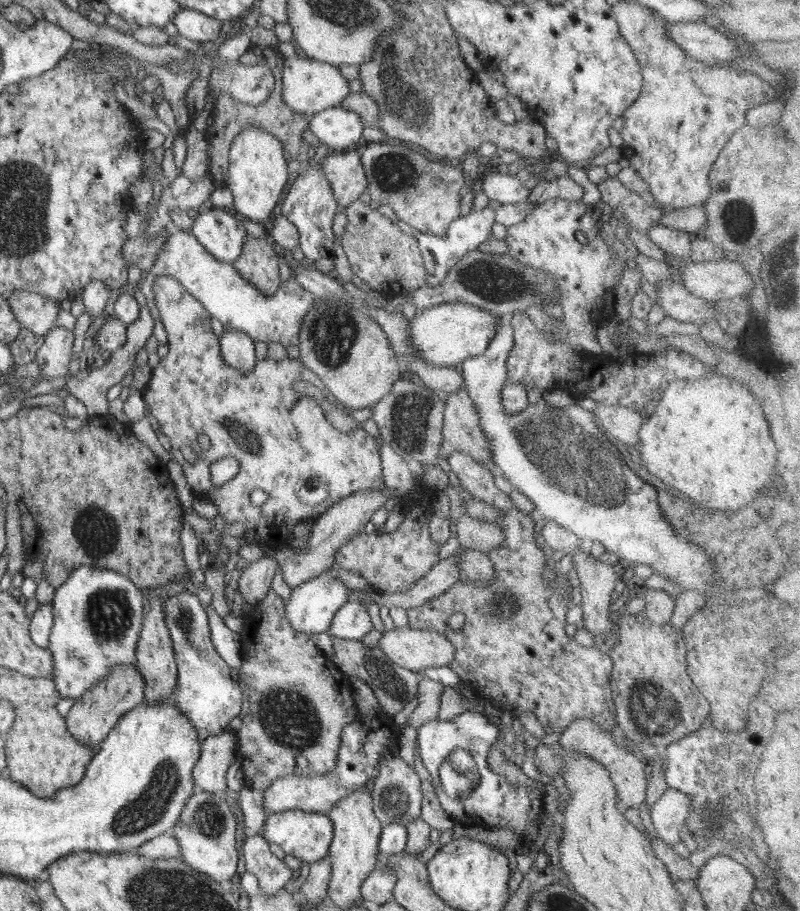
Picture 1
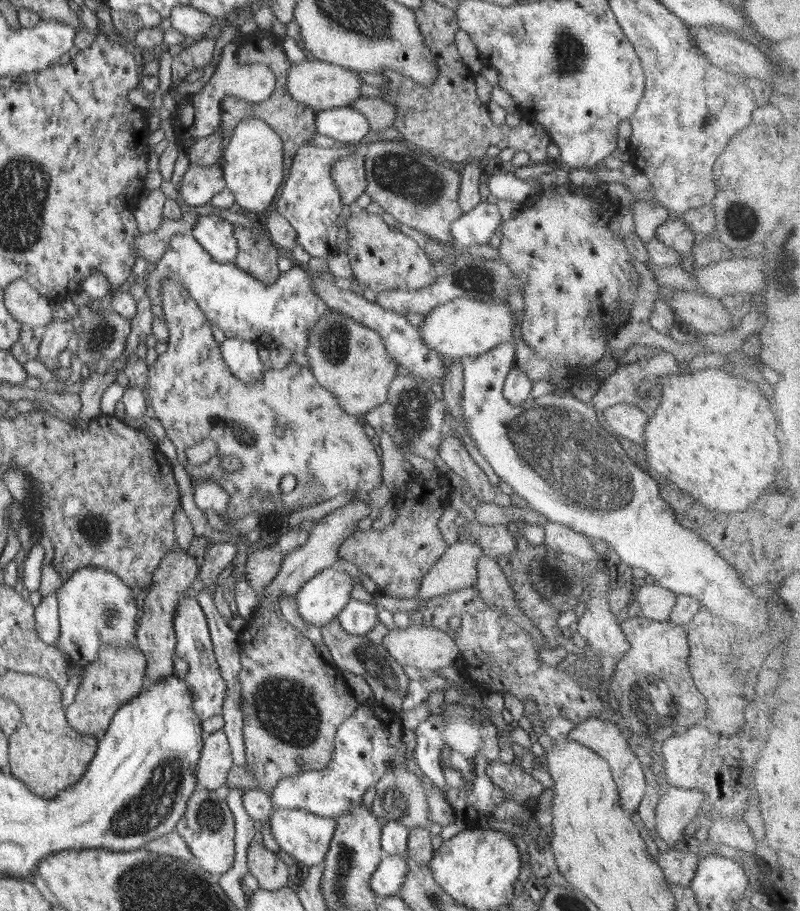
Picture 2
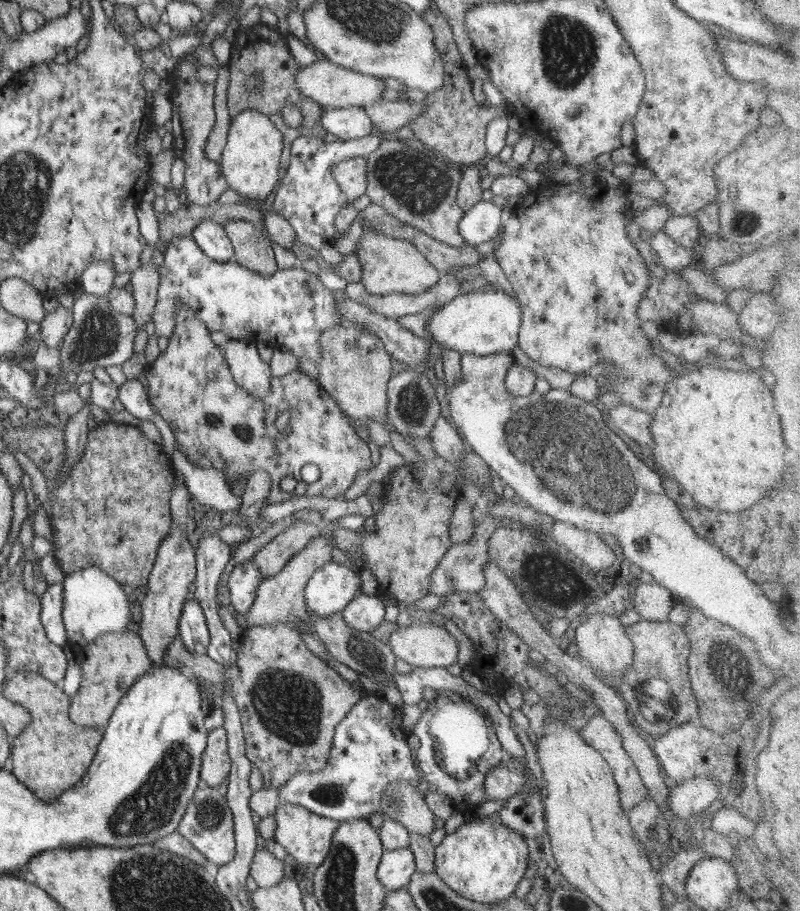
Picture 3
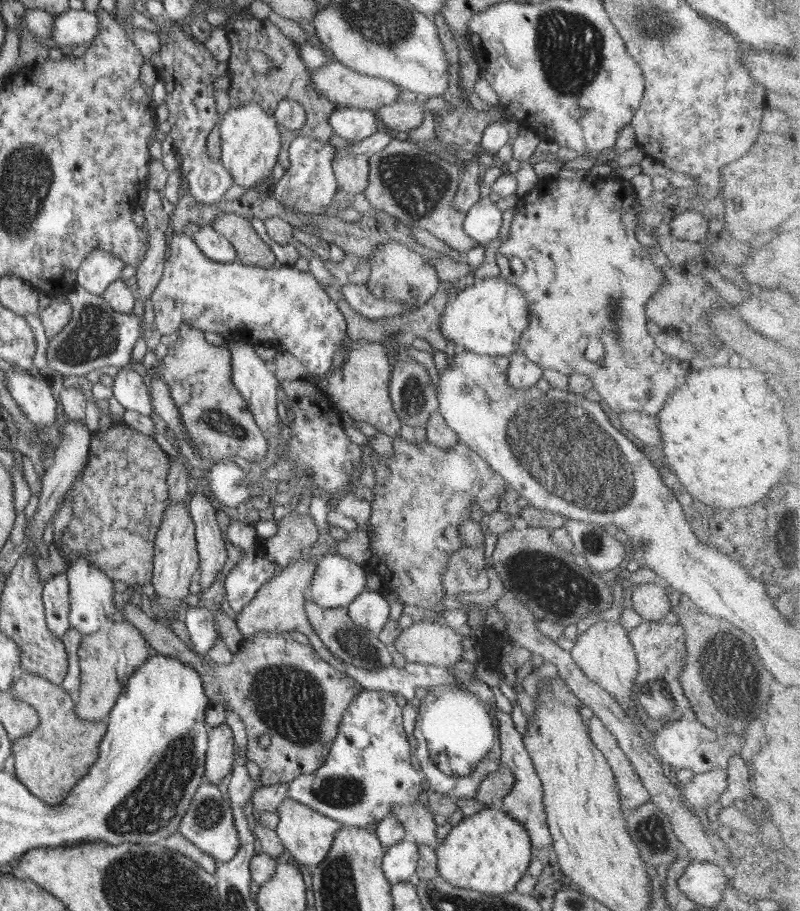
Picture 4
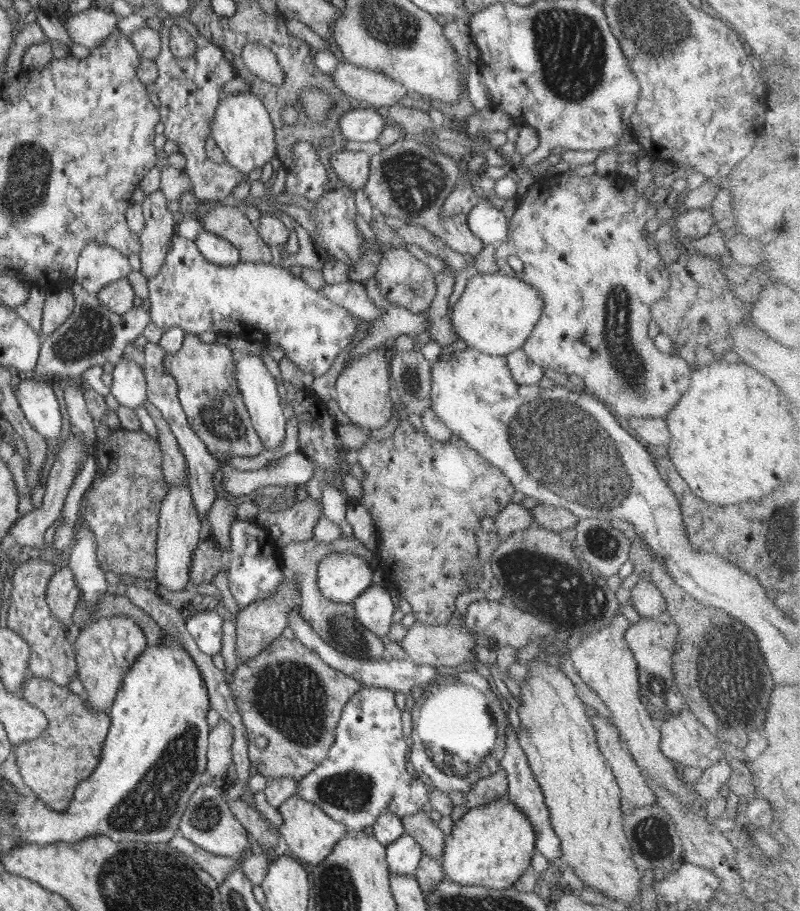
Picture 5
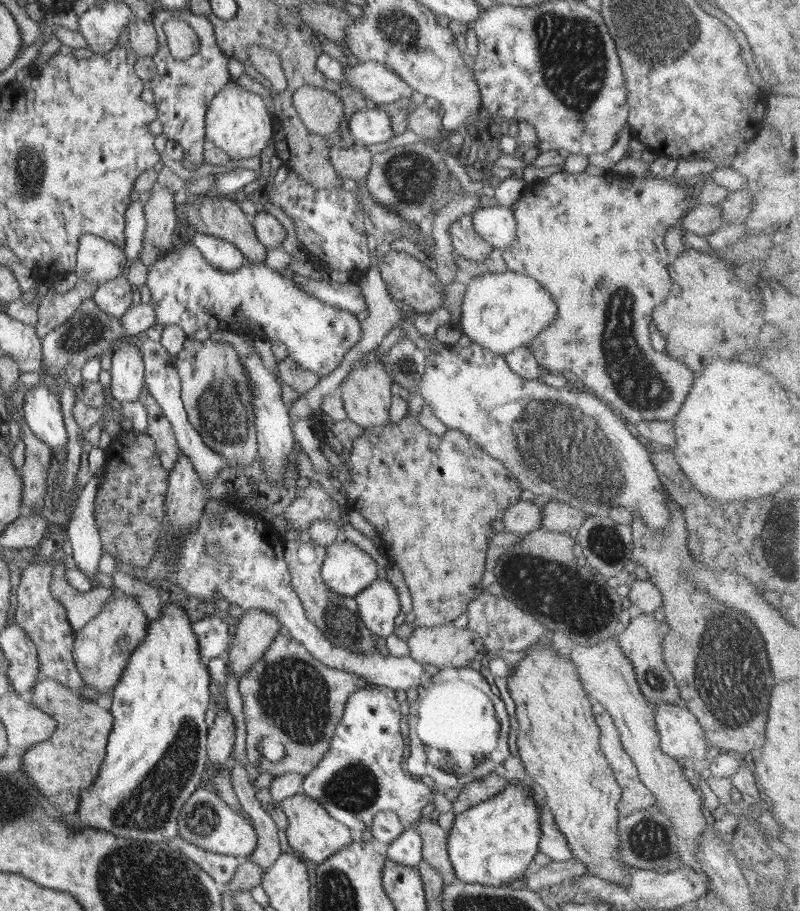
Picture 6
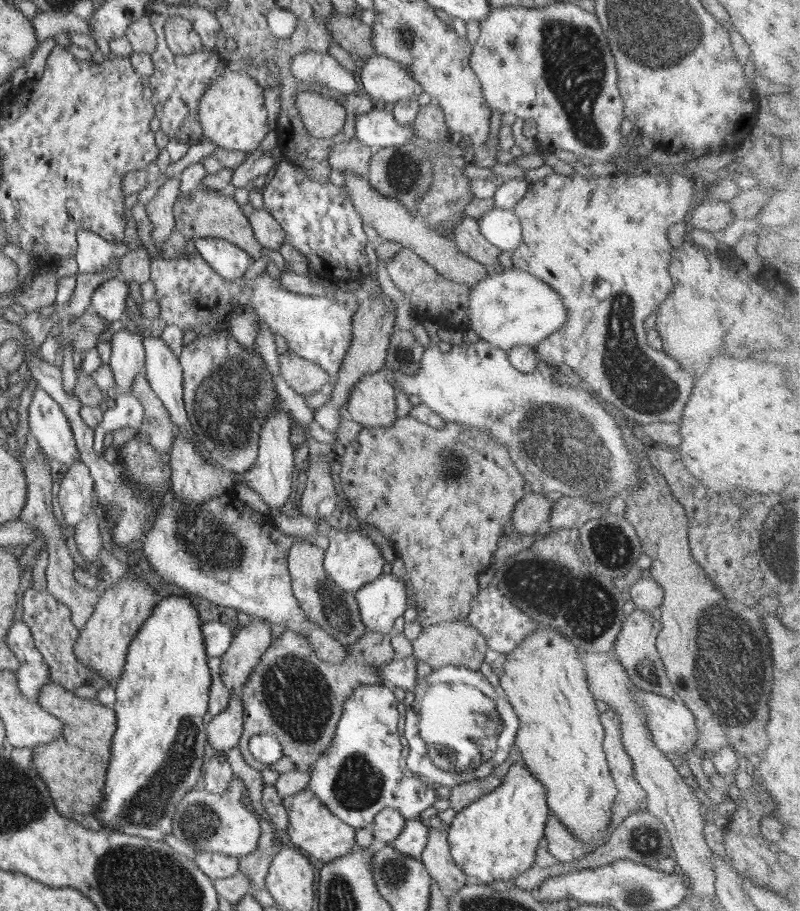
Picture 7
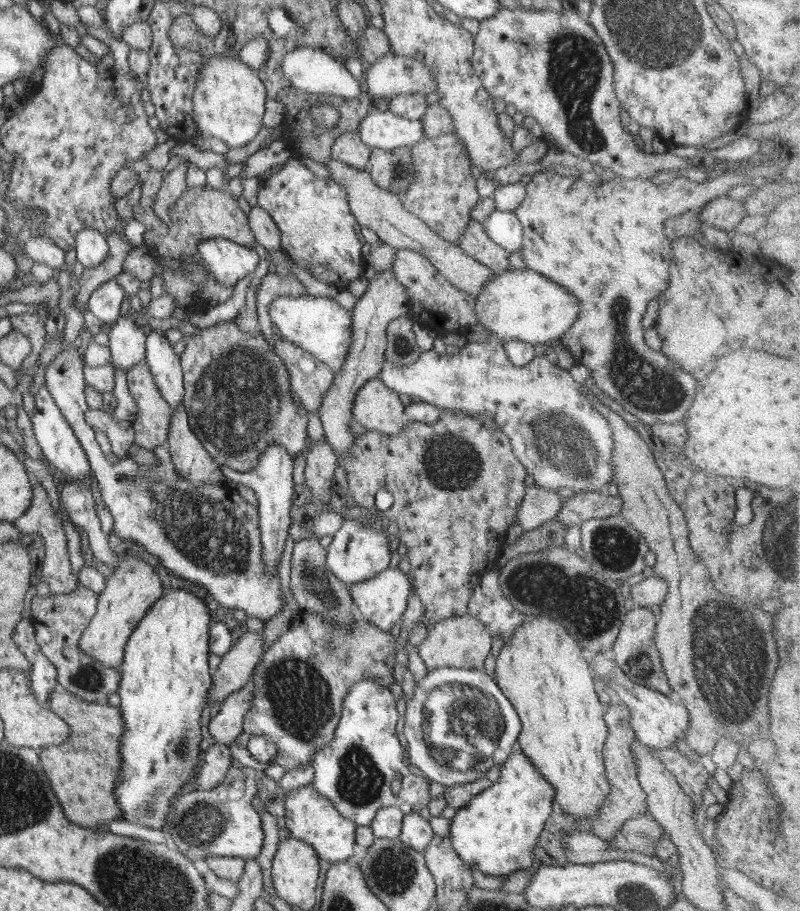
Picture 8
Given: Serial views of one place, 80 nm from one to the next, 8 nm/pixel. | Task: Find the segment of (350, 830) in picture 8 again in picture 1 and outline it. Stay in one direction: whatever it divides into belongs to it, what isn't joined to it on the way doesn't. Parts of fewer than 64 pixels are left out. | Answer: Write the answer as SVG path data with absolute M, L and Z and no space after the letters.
M287 810L267 815L261 835L269 842L280 846L286 854L301 861L312 863L327 856L333 839L333 822L328 814L310 813L303 810Z

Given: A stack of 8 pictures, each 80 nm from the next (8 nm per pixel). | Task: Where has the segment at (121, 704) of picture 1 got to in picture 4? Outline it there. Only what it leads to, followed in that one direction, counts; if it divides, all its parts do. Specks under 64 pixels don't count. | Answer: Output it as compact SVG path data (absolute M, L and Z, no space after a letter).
M126 620L112 621L110 628L100 628L94 634L81 638L77 650L81 687L75 695L74 712L89 721L109 721L108 715L115 705L118 695L122 692L132 673L142 666L152 653L144 636Z

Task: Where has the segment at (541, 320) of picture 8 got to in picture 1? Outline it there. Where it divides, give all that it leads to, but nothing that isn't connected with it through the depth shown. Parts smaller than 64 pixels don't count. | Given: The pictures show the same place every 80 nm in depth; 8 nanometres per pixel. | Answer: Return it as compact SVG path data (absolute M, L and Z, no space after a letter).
M462 302L432 306L418 312L414 319L409 321L411 341L417 350L413 355L439 367L461 367L466 357L478 356L486 350L497 329L504 325L504 322L501 322L504 318Z

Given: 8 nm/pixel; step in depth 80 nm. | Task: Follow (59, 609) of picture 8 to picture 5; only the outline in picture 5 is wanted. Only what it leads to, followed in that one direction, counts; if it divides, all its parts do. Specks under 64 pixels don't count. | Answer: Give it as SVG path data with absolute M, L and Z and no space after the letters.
M24 557L13 572L10 590L10 609L8 610L8 630L18 634L30 646L29 670L31 676L50 679L61 687L68 686L71 678L77 674L77 662L73 646L66 640L66 624L56 618L46 602L47 583L55 570L45 560Z

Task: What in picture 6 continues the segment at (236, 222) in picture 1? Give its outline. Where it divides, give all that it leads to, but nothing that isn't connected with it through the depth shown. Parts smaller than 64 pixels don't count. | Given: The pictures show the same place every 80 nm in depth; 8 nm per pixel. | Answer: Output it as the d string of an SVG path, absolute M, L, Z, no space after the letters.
M195 233L190 239L212 266L224 272L234 272L247 262L243 252L227 240L200 233Z

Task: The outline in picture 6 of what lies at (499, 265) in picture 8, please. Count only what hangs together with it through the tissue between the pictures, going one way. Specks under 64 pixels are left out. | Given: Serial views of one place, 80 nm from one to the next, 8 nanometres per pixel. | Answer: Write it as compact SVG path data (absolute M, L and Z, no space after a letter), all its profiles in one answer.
M472 216L458 218L451 227L450 234L454 248L454 256L460 256L462 261L483 263L492 252L493 246L475 232Z

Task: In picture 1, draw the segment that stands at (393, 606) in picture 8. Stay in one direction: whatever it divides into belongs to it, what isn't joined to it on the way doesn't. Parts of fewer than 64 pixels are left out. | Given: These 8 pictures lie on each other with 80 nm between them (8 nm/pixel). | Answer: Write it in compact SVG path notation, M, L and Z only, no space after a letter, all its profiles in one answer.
M349 600L334 615L327 633L330 637L340 640L360 641L373 629L368 610L362 602Z

